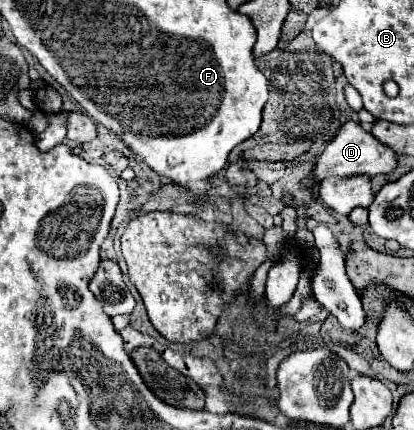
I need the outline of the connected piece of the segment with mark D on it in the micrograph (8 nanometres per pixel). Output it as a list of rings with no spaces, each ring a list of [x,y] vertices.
[[[345,122],[337,136],[329,142],[329,146],[325,148],[325,152],[319,156],[315,168],[313,168],[313,174],[315,174],[315,182],[317,186],[311,197],[311,201],[316,201],[319,196],[319,187],[321,182],[327,178],[327,176],[341,176],[341,178],[349,178],[349,176],[359,176],[359,174],[365,174],[365,176],[377,176],[377,174],[389,174],[393,172],[397,166],[397,156],[391,148],[385,148],[385,144],[381,144],[377,138],[371,136],[371,132],[363,130],[361,124],[357,122]]]

